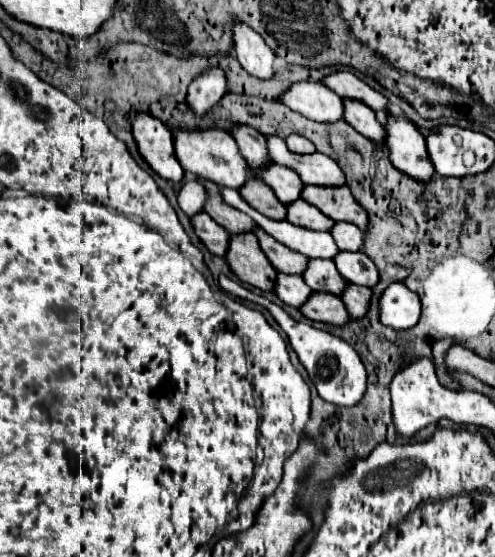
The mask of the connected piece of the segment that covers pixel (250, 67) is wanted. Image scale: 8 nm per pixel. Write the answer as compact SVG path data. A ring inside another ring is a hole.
M242 22L234 24L232 32L234 32L234 52L236 52L240 66L250 76L256 76L260 80L274 78L276 54L266 46L262 36Z

